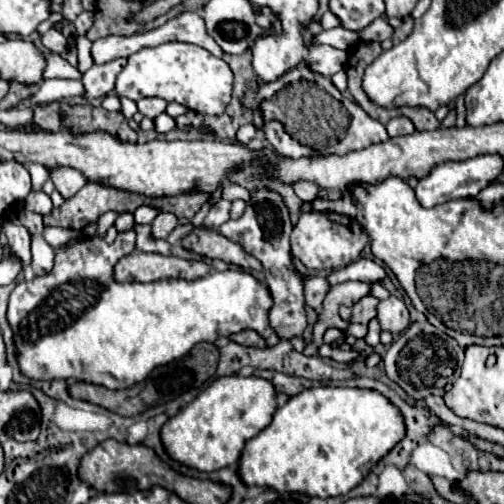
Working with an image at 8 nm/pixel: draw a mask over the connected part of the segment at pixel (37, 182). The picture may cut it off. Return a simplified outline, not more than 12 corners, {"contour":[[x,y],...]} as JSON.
{"contour":[[29,165],[33,191],[41,191],[49,171],[41,165]]}

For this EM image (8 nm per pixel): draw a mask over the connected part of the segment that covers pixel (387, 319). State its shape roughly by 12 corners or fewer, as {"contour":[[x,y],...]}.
{"contour":[[401,299],[379,301],[375,319],[383,331],[399,335],[409,325]]}

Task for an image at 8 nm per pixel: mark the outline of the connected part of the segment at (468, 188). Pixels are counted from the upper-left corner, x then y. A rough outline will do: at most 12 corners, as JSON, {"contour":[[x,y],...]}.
{"contour":[[499,155],[441,163],[417,183],[423,207],[473,197],[501,173]]}

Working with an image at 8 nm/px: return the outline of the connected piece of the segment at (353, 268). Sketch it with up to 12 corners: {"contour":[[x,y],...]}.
{"contour":[[357,259],[327,277],[331,285],[349,279],[375,283],[385,269],[373,259]]}

